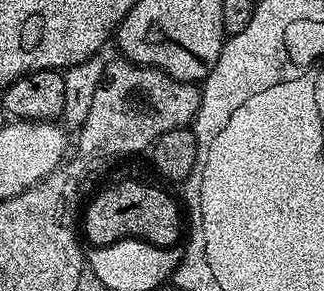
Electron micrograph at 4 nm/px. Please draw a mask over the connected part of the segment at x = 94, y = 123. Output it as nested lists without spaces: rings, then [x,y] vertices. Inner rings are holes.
[[[125,60],[106,62],[106,74],[102,77],[100,88],[92,99],[92,108],[88,111],[88,120],[77,131],[76,146],[86,146],[86,150],[116,150],[121,156],[149,151],[154,141],[172,129],[189,127],[198,117],[202,103],[202,91],[195,83],[181,82],[164,71],[151,66],[138,66]]]

